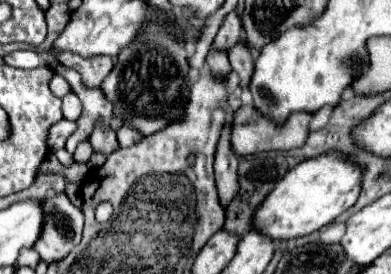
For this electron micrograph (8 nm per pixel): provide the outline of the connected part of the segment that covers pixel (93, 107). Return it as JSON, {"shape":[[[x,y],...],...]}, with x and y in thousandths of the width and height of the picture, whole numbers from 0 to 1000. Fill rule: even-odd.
{"shape":[[[148,241],[143,263],[153,277],[164,277],[174,292],[174,307],[184,314],[184,328],[199,343],[210,387],[215,387],[215,409],[210,409],[210,431],[199,438],[199,474],[174,504],[174,518],[166,522],[166,544],[187,562],[199,533],[199,518],[220,511],[246,453],[246,438],[266,438],[276,460],[292,460],[292,423],[286,423],[286,372],[266,358],[266,343],[251,328],[251,321],[225,321],[215,314],[205,270],[194,255],[179,255],[179,248],[164,248],[164,241]]]}

